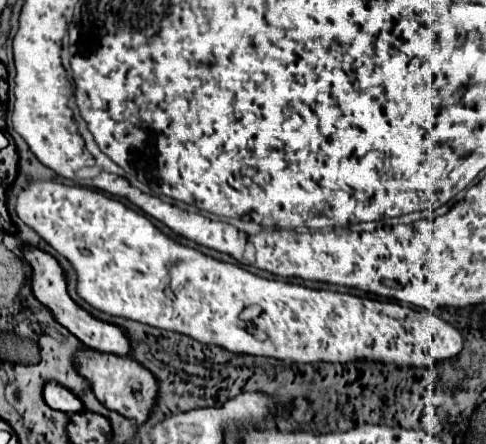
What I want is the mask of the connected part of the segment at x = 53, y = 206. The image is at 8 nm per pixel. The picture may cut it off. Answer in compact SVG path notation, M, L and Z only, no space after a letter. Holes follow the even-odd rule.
M35 181L19 193L15 211L53 249L57 249L63 257L71 261L79 279L77 291L95 309L105 311L109 315L149 323L153 327L161 327L167 331L185 333L201 343L219 345L233 353L265 355L295 363L347 363L365 357L369 361L383 361L395 365L431 367L439 359L455 357L463 347L461 333L453 325L449 325L447 321L439 319L429 311L399 305L397 301L369 301L369 297L357 297L351 293L339 293L329 289L319 291L305 285L255 275L239 265L217 261L193 247L187 247L167 237L143 213L137 213L125 207L121 201L101 195L99 191L87 187L71 187L55 181ZM249 305L261 305L263 313L251 323L245 323L239 315ZM249 327L265 331L267 339L255 339Z

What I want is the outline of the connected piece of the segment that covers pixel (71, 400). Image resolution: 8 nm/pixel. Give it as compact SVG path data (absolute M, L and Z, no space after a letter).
M53 381L49 383L49 387L45 387L45 401L49 403L49 407L63 411L67 415L75 415L85 409L83 401L73 391L69 391L67 387L61 387Z

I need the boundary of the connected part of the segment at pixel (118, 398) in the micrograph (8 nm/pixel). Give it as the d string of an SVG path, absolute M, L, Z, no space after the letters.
M83 351L77 353L77 367L81 375L89 379L97 399L101 399L101 403L111 411L121 413L137 425L143 425L149 419L149 413L153 413L159 397L159 383L151 371L141 367L141 363L133 359L121 359L117 355L101 355L99 351Z

